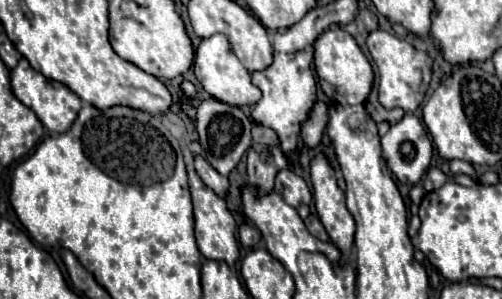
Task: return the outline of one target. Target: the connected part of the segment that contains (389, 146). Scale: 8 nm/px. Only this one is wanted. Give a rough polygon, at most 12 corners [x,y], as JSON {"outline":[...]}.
{"outline":[[405,114],[381,138],[383,158],[401,184],[415,186],[433,144]]}

